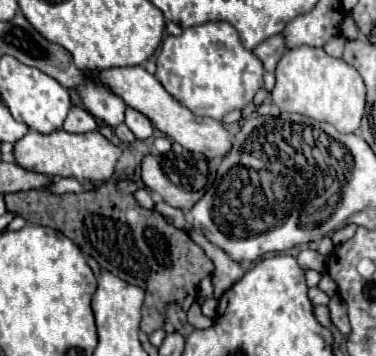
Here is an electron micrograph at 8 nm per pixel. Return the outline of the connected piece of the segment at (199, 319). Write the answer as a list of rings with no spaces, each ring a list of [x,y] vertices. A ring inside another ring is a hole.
[[[192,304],[190,310],[188,310],[188,322],[194,326],[194,328],[210,328],[212,326],[212,318],[206,318],[200,310],[200,304]]]

